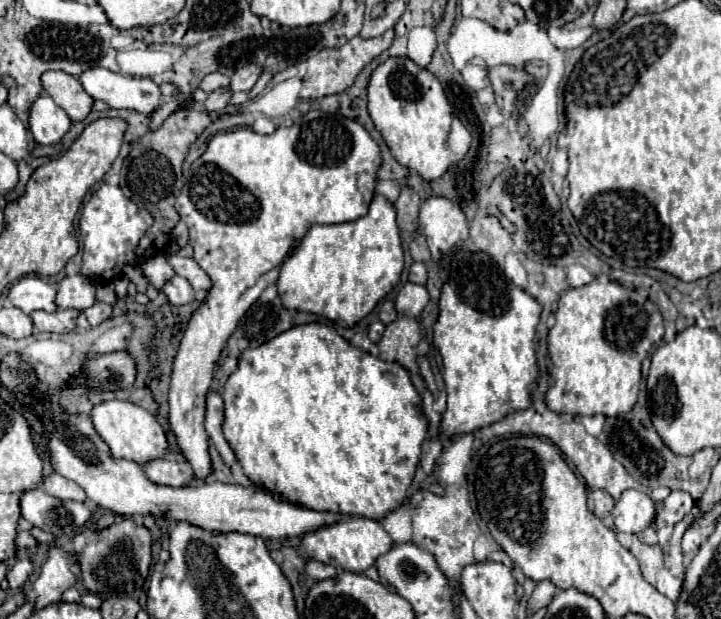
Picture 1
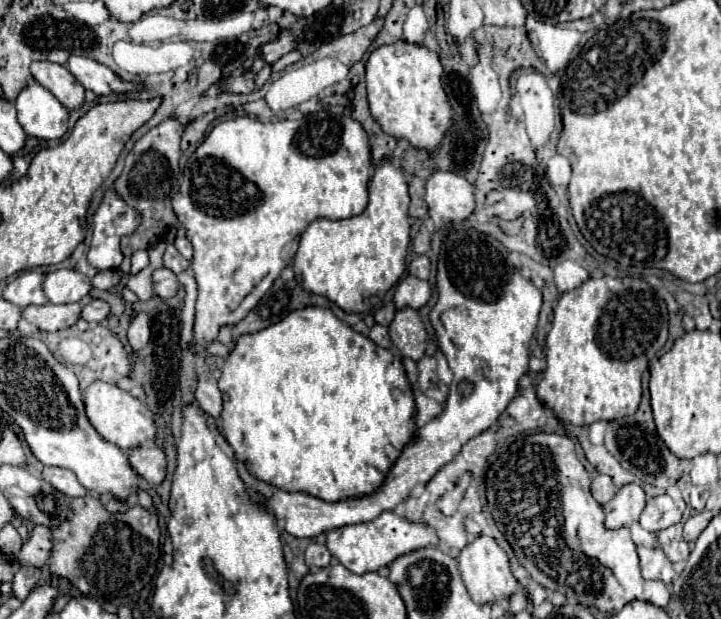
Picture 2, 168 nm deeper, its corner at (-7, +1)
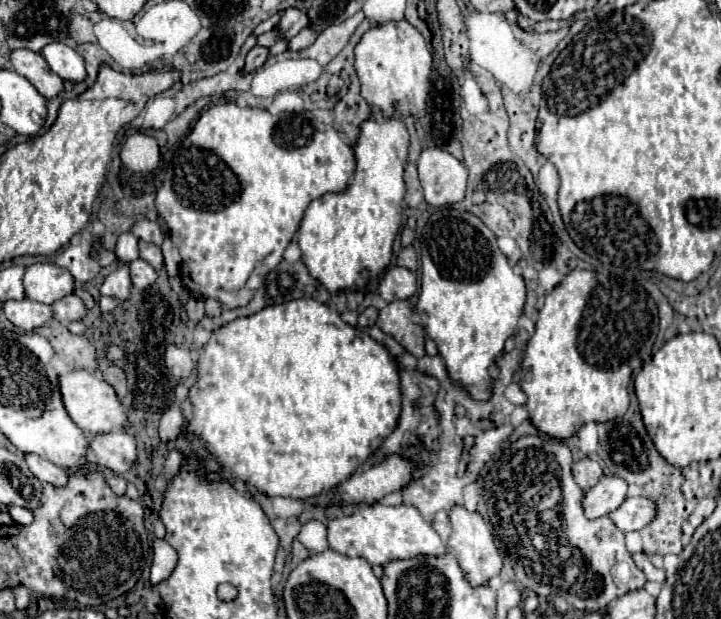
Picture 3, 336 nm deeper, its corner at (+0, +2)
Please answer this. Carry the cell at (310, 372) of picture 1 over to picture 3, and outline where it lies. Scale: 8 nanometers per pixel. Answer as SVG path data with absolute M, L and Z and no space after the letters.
M300 298L292 302L284 302L280 306L266 306L264 310L236 318L218 330L212 332L210 340L204 344L198 364L196 364L196 382L190 389L187 397L192 408L192 418L186 424L188 434L196 434L198 438L206 440L220 466L226 466L236 478L244 480L246 484L252 484L258 492L266 496L284 496L284 498L294 498L294 500L306 500L310 496L318 496L324 492L330 492L336 488L340 482L348 480L354 472L354 468L362 462L368 460L370 454L374 454L384 438L396 428L398 416L400 416L400 376L394 358L388 354L388 350L372 340L366 332L356 330L342 322L340 314L330 310L326 304L314 300L314 298Z

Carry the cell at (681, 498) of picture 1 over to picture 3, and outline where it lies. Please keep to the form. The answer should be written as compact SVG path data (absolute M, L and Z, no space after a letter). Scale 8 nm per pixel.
M636 496L636 498L626 498L622 506L608 516L622 532L632 532L632 530L642 530L654 518L654 514L656 514L654 502Z

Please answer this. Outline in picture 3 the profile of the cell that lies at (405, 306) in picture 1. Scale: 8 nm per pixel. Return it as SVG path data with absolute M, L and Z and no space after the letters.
M400 266L388 268L380 280L380 286L378 286L378 294L386 302L406 300L414 292L416 292L416 274L408 268L400 268Z

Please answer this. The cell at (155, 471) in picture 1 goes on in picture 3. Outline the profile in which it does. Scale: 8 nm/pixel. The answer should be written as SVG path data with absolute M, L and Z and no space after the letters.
M122 430L92 434L90 452L98 466L104 466L116 474L124 474L136 462L136 440Z

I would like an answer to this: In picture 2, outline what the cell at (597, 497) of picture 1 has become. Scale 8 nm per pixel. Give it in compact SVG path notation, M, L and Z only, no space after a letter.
M597 473L597 475L593 477L591 495L593 495L593 499L595 499L599 505L607 505L607 503L613 499L615 491L617 491L617 487L613 485L613 481L611 481L609 475Z

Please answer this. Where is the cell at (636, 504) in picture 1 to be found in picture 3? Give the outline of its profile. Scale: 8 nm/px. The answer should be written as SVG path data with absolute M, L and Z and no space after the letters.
M602 476L592 490L584 492L582 508L588 518L600 518L610 514L626 500L628 484L618 476Z

